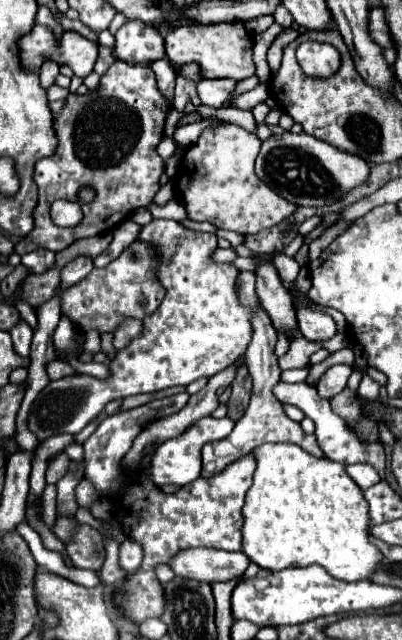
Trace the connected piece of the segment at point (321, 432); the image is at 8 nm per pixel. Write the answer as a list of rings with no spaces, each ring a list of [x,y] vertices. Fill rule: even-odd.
[[[279,381],[277,387],[273,387],[273,395],[275,395],[281,403],[299,407],[299,409],[315,423],[317,443],[321,445],[321,451],[325,453],[327,459],[333,459],[333,461],[343,463],[343,465],[351,465],[351,463],[371,463],[371,465],[379,471],[379,475],[385,477],[385,453],[383,453],[381,443],[369,443],[369,445],[361,443],[361,441],[355,437],[355,433],[345,425],[345,421],[333,413],[331,401],[325,399],[325,397],[321,397],[313,385],[307,385],[307,383],[283,383],[283,381]]]

